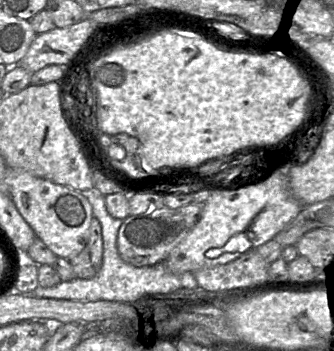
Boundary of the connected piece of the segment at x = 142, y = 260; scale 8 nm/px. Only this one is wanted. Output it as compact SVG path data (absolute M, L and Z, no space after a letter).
M191 203L176 209L163 207L141 215L128 216L123 220L117 237L117 248L121 258L136 267L163 262L198 222L203 204Z

